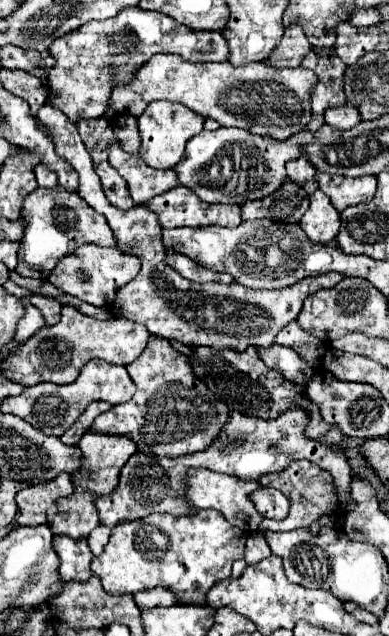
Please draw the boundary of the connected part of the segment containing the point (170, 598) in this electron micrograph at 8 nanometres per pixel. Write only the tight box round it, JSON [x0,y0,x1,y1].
[134,587,180,609]

